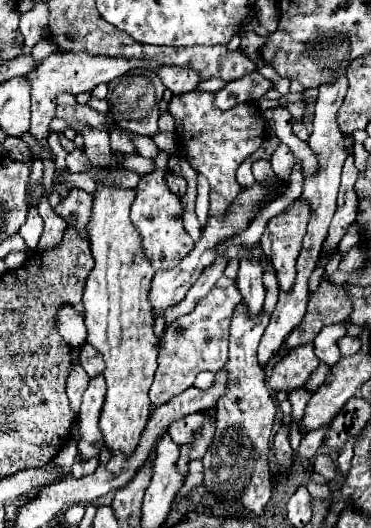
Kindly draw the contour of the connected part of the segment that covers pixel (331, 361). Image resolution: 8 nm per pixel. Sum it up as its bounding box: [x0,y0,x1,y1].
[313,322,347,366]

